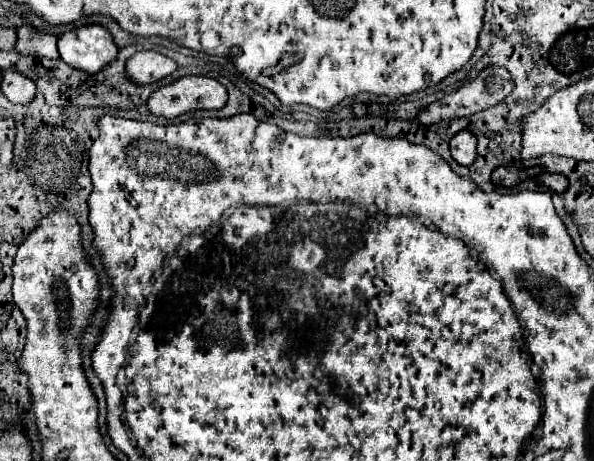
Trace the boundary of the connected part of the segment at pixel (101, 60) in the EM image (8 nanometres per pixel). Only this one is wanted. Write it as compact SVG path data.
M82 26L60 36L58 52L68 66L86 74L96 74L116 58L118 48L106 28Z

